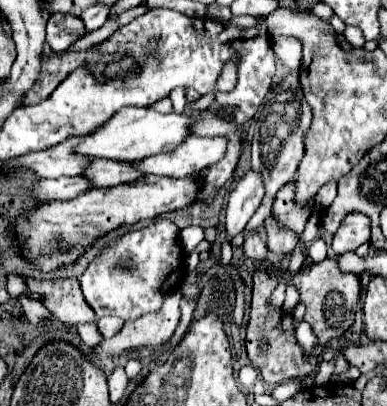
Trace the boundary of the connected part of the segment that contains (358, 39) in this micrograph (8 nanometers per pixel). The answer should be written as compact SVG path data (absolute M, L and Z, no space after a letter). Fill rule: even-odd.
M347 27L347 29L343 31L343 35L345 35L345 39L347 39L353 47L363 47L363 45L365 45L363 33L361 33L357 27Z

